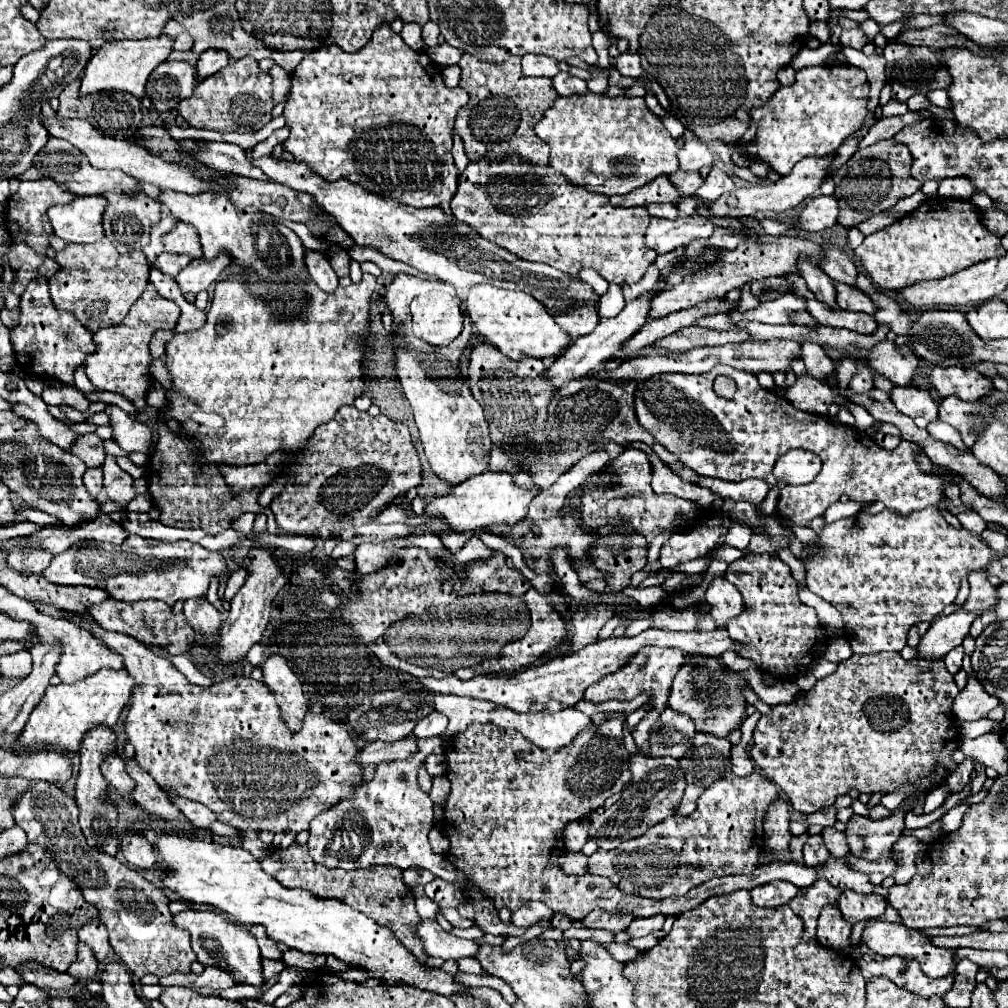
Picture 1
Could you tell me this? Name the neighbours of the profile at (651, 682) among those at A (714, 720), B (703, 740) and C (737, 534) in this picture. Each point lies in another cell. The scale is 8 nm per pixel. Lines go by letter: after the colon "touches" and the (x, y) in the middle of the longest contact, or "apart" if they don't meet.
A: touches (674, 679)
B: apart
C: apart

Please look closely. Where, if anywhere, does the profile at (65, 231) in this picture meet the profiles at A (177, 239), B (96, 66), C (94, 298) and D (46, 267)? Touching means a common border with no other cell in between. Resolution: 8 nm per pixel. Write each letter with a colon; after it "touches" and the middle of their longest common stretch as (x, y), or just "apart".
A: apart
B: apart
C: touches (87, 243)
D: apart

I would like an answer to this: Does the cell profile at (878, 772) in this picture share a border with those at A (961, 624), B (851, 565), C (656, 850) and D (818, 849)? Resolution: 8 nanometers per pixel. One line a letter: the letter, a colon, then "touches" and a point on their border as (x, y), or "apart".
A: touches (930, 658)
B: touches (875, 652)
C: touches (769, 779)
D: apart

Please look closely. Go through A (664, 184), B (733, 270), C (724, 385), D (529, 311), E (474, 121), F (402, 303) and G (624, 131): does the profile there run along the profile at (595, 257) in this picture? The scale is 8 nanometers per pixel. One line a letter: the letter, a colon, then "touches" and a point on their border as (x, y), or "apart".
A: touches (623, 206)
B: apart
C: apart
D: apart
E: touches (504, 158)
F: apart
G: touches (582, 187)

